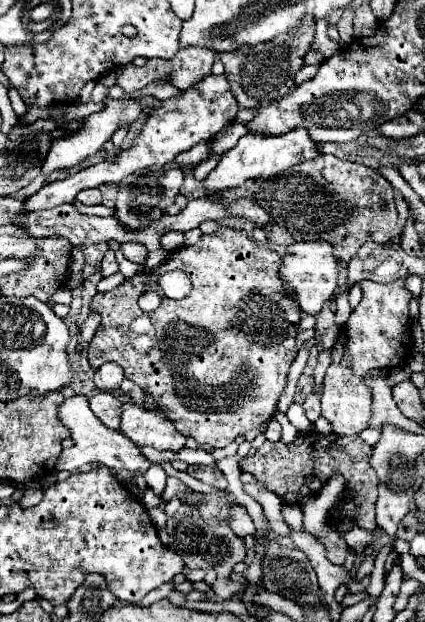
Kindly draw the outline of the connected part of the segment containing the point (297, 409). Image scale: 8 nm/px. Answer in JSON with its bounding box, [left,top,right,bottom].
[287,403,313,431]

